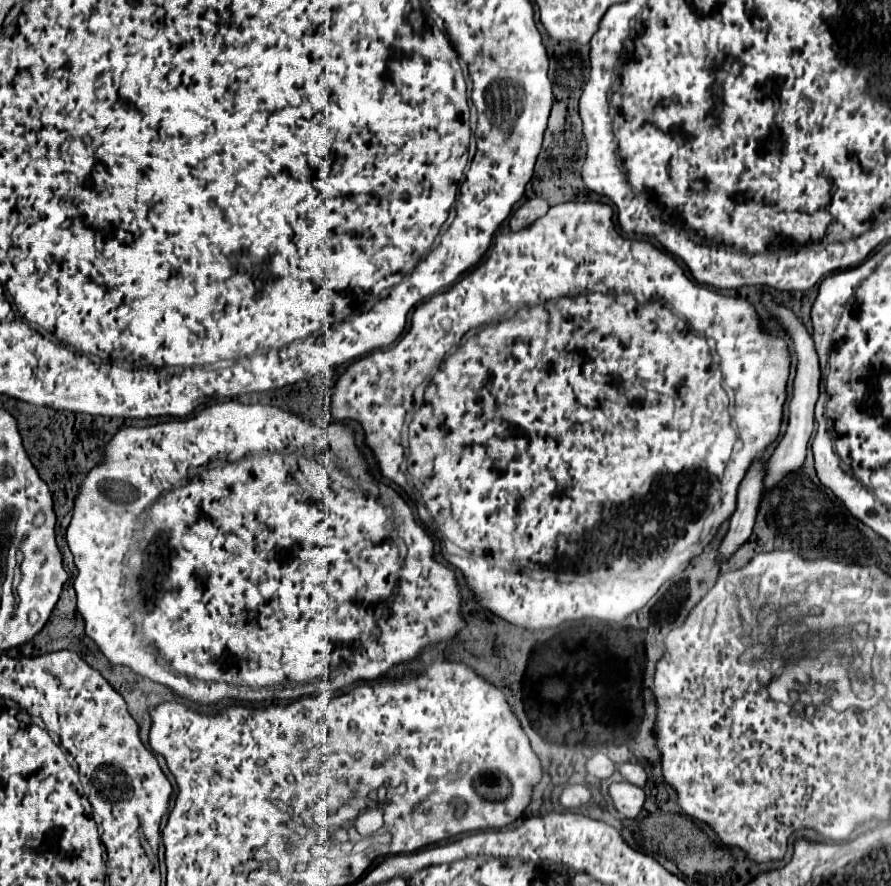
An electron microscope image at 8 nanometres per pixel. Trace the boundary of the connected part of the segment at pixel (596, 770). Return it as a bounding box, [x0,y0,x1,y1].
[587,754,615,780]

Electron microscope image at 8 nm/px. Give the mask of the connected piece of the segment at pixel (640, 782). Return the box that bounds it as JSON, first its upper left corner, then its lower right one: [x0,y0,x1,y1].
[619,762,647,788]

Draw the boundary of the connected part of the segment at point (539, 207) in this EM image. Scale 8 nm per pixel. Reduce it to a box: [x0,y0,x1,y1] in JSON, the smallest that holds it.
[509,198,549,230]

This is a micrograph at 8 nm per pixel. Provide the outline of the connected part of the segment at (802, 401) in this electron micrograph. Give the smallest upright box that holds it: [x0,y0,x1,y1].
[763,296,821,492]

